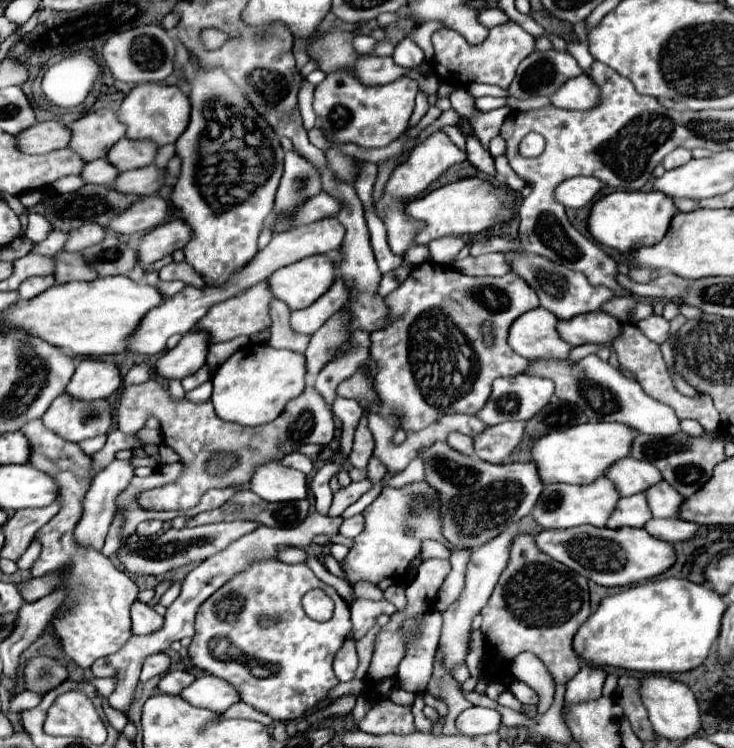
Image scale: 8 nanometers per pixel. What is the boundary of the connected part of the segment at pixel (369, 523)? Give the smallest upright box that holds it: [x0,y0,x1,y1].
[341,481,453,589]

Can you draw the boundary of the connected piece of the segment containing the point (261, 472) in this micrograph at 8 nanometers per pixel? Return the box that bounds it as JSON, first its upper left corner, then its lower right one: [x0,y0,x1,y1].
[249,461,307,501]

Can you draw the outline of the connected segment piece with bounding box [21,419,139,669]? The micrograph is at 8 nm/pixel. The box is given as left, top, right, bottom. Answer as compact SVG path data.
M41 419L27 423L21 431L31 443L29 463L35 469L41 469L43 473L49 473L55 479L55 483L59 485L59 501L61 501L61 511L47 525L43 525L37 533L37 539L41 541L43 551L39 559L33 563L31 573L33 577L41 577L49 571L59 571L59 569L71 571L71 575L65 581L65 587L69 589L69 595L63 603L67 607L67 615L59 617L55 613L53 627L55 627L57 637L63 643L65 653L79 667L85 669L93 665L93 661L99 659L101 655L117 653L129 641L129 637L133 635L129 609L133 601L137 599L139 589L129 579L129 575L119 571L111 561L101 561L101 553L91 551L91 549L79 549L79 545L73 539L73 529L81 515L81 501L91 485L91 479L89 479L91 457L85 455L77 443L63 441L55 433L47 431Z

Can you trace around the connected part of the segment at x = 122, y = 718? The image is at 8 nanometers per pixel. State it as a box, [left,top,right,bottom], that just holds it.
[101,696,129,732]

